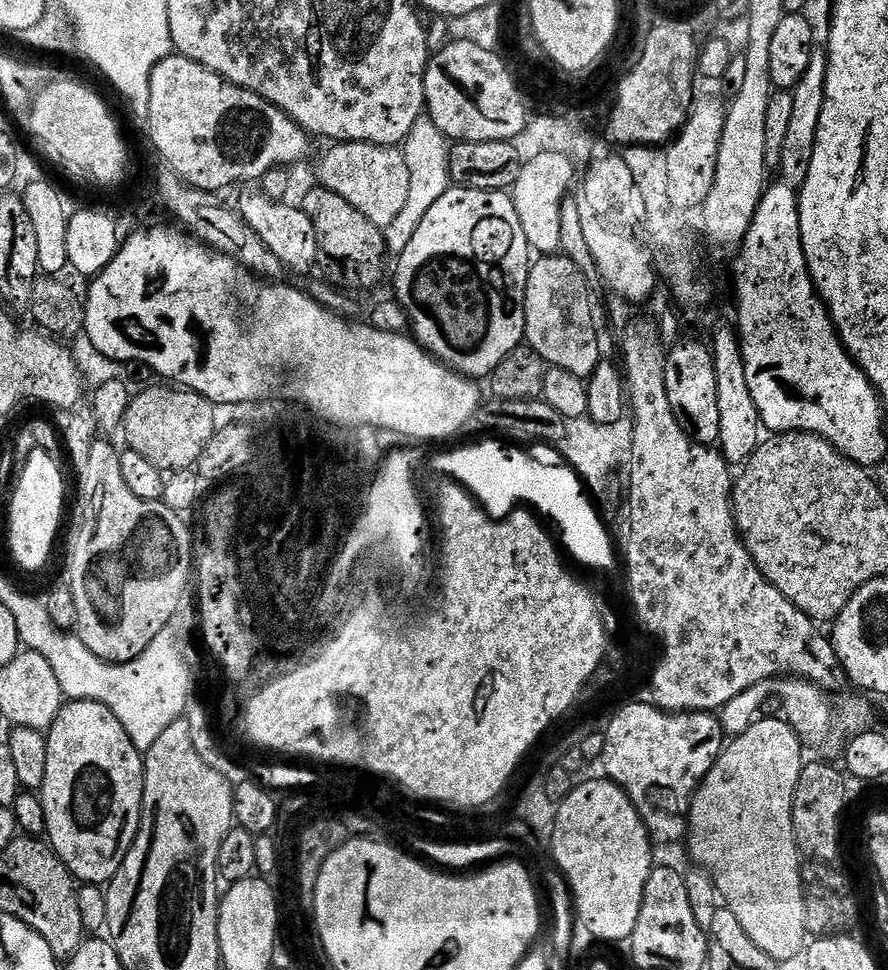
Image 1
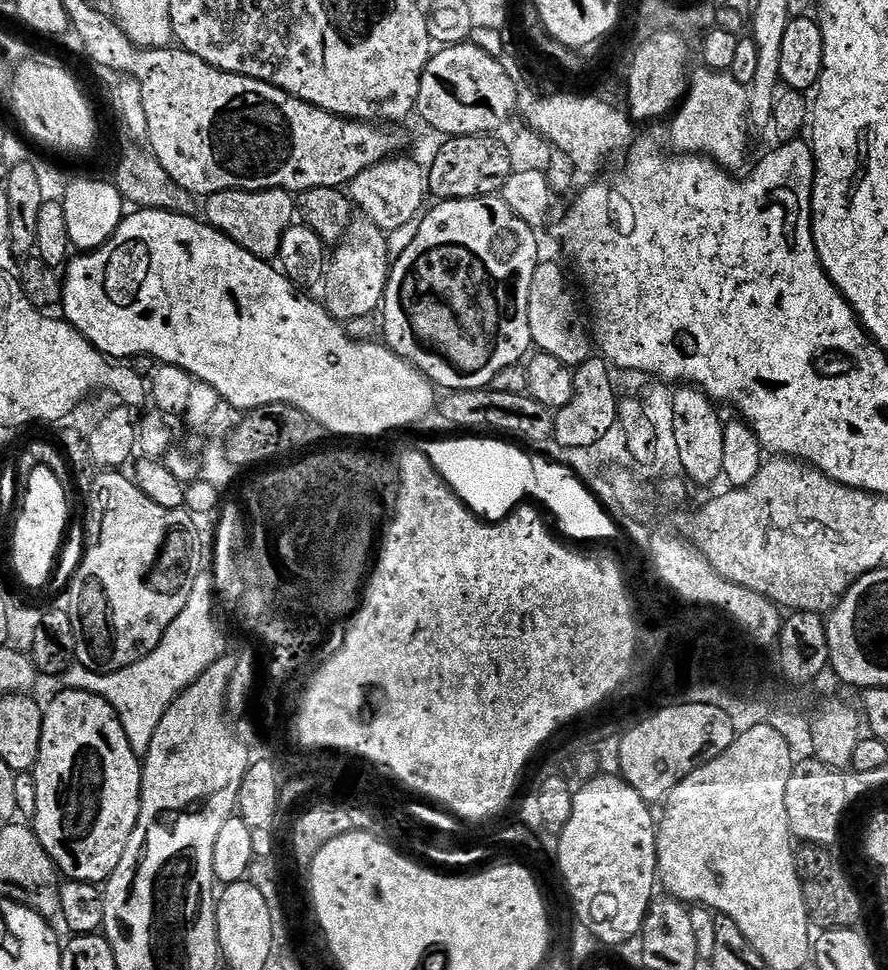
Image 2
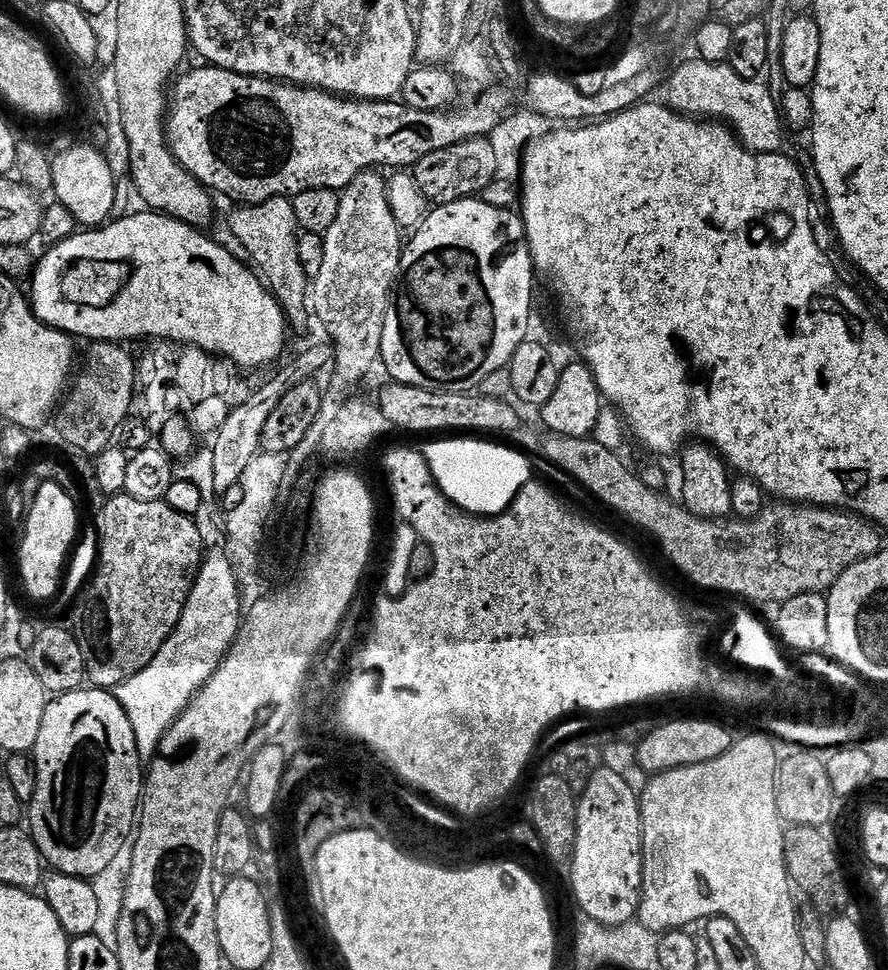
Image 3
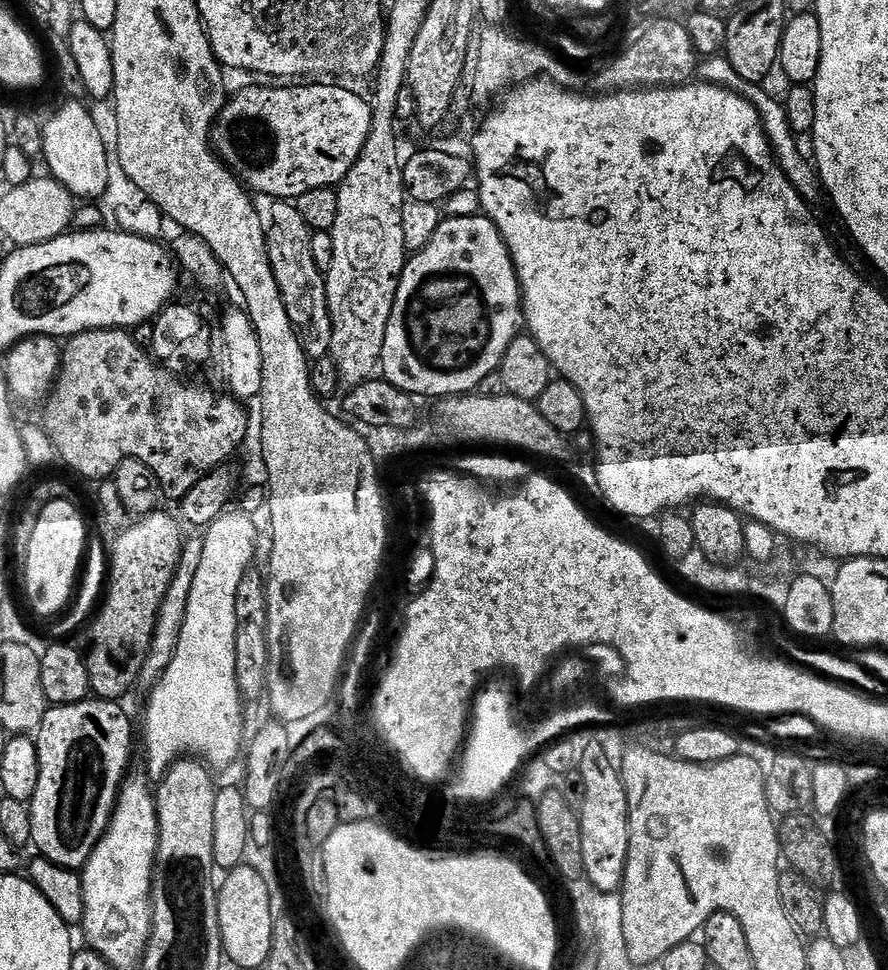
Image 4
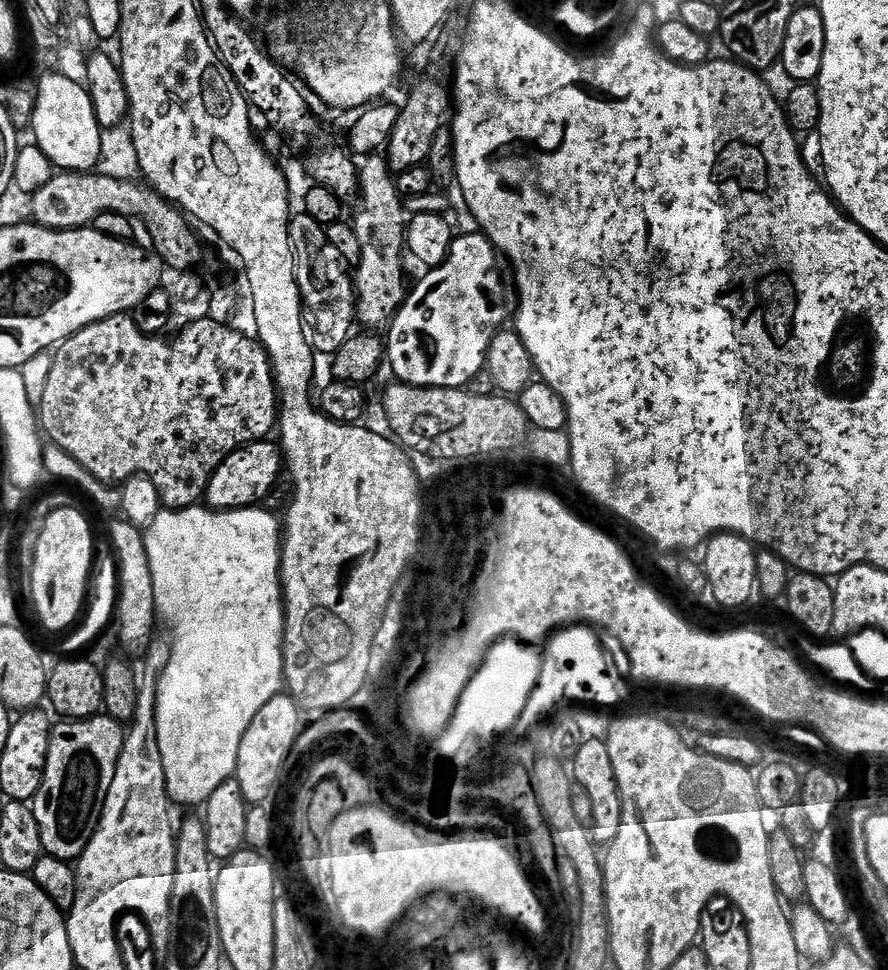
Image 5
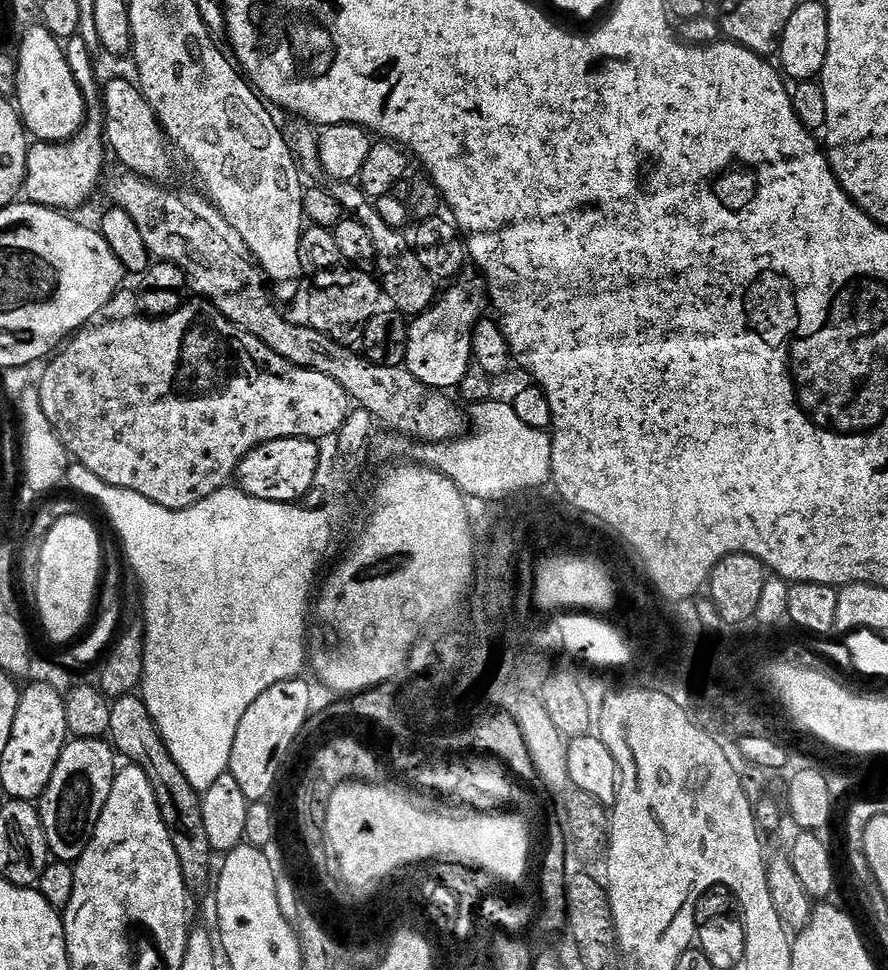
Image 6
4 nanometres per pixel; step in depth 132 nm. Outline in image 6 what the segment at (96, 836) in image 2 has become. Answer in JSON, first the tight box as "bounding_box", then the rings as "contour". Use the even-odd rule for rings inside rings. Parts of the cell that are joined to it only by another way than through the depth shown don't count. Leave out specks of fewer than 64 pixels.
{"bounding_box":[38,739,118,862],"contour":[[[69,739],[58,758],[58,766],[54,766],[54,778],[50,778],[50,786],[46,786],[44,795],[38,801],[42,826],[46,830],[46,842],[49,853],[57,861],[75,862],[90,846],[90,838],[94,834],[94,826],[98,826],[98,818],[102,818],[102,806],[106,806],[106,798],[110,798],[110,790],[114,786],[114,778],[118,771],[117,753],[107,739],[78,740]]]}

